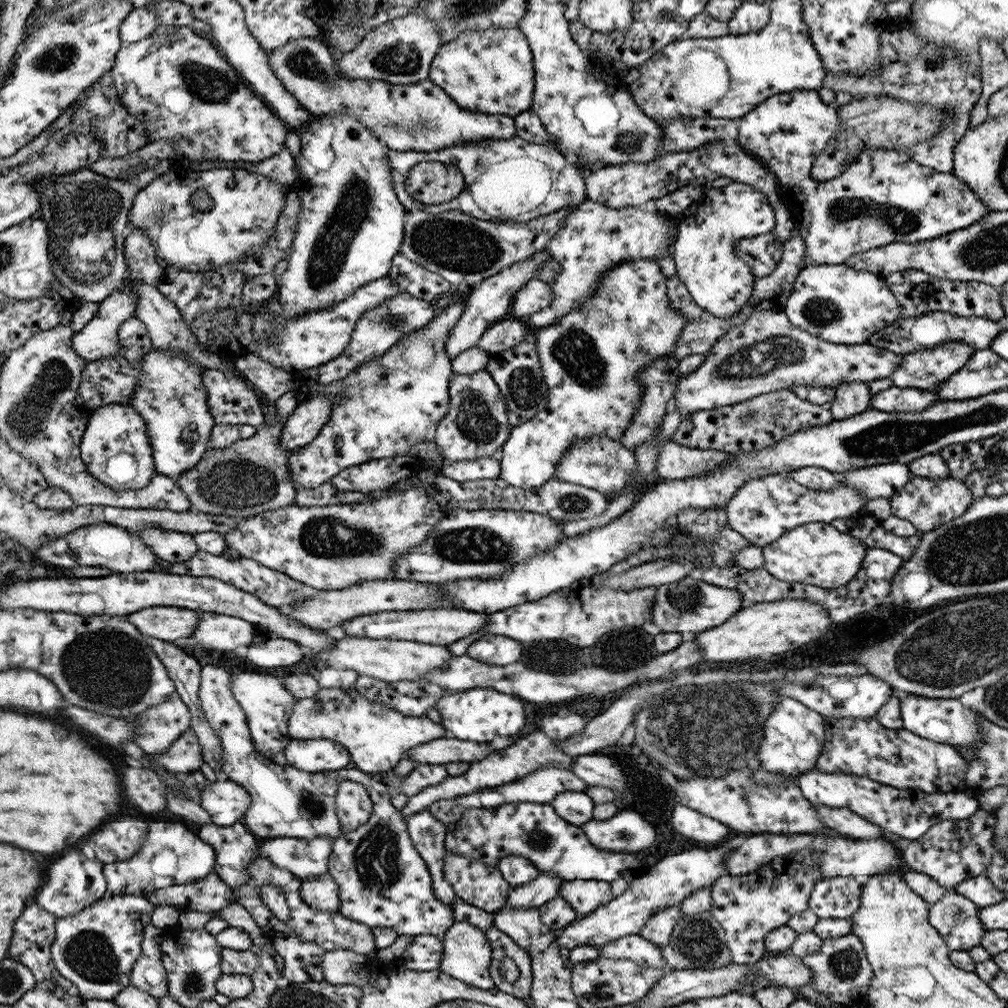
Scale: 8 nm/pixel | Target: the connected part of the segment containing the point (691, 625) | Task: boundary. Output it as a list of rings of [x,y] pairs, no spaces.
[[[697,569],[684,576],[682,580],[666,583],[657,587],[652,605],[652,623],[661,632],[694,632],[708,630],[710,626],[718,626],[726,622],[732,614],[742,609],[742,594],[738,590],[714,586],[701,579],[702,570]]]

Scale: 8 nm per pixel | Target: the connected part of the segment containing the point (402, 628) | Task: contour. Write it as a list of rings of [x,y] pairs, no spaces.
[[[442,607],[438,609],[376,612],[376,614],[356,616],[348,622],[342,622],[340,626],[342,626],[345,635],[372,639],[409,640],[426,644],[440,644],[440,646],[447,647],[460,638],[466,638],[468,634],[480,632],[486,626],[486,622],[488,622],[487,613]]]

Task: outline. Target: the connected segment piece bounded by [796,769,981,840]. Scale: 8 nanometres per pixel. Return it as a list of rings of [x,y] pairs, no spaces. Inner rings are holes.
[[[820,769],[802,773],[796,778],[796,784],[802,795],[812,806],[826,805],[832,808],[848,808],[880,826],[884,832],[910,840],[920,838],[938,822],[944,820],[962,820],[976,814],[980,810],[977,797],[965,795],[963,792],[926,794],[922,790],[898,789],[885,786],[870,778],[851,776],[844,773],[827,773]]]

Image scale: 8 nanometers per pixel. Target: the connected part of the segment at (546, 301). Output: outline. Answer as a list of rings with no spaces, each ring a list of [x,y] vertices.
[[[537,279],[529,280],[514,294],[509,316],[512,319],[518,319],[542,311],[552,303],[553,294],[550,283]]]

